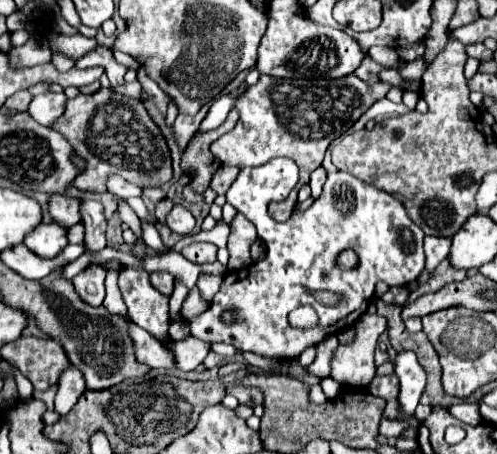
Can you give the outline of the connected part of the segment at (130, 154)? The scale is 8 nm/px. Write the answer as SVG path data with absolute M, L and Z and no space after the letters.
M100 89L92 95L80 93L68 99L66 111L50 127L66 135L74 151L86 159L86 171L72 181L82 191L104 193L104 179L110 173L118 173L138 187L158 187L172 177L170 151L142 101L124 97L112 89Z

